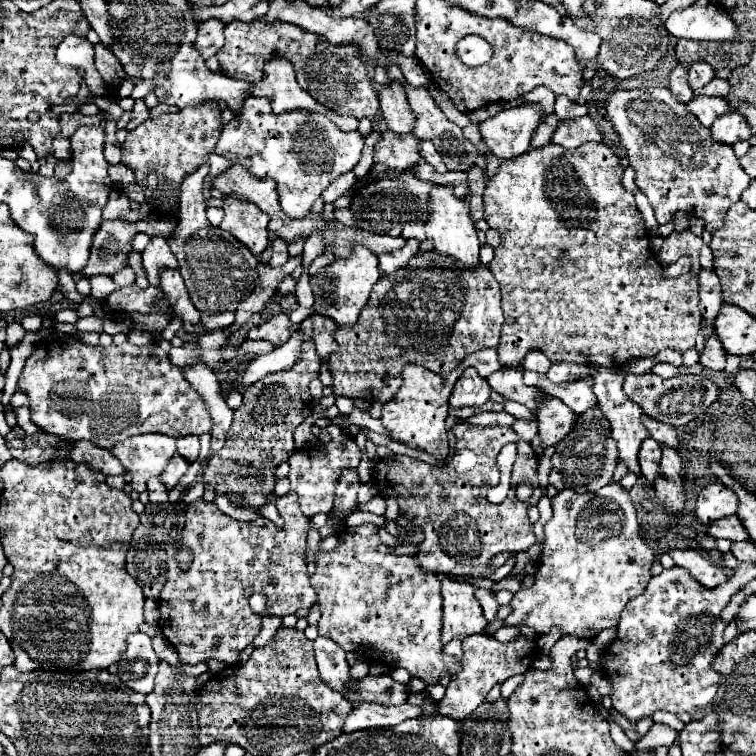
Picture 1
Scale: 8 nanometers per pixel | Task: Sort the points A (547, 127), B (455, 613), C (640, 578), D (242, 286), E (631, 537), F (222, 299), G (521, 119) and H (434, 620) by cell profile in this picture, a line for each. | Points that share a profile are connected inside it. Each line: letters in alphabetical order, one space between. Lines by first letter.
A
B
C E
D F
G
H

